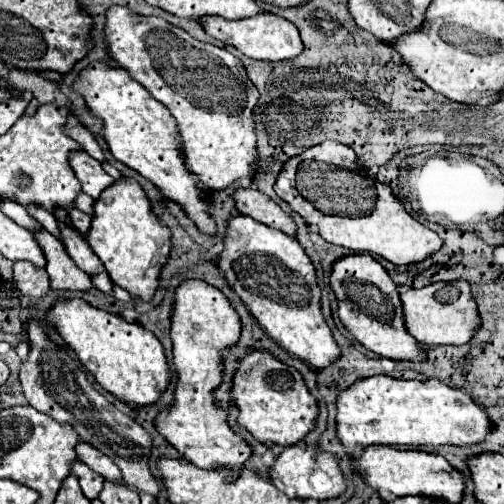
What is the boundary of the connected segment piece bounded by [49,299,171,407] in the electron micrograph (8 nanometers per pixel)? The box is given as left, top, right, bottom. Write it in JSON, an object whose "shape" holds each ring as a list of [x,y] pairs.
{"shape":[[[83,299],[59,301],[51,313],[49,323],[57,327],[65,343],[77,353],[87,371],[93,373],[95,381],[123,403],[139,407],[159,401],[161,393],[171,383],[169,365],[159,339],[137,323],[127,323],[119,315],[95,309]]]}

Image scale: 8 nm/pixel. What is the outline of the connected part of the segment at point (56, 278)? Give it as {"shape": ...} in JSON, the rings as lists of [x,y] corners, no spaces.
{"shape":[[[37,231],[33,233],[39,241],[45,257],[47,257],[47,273],[51,277],[51,287],[57,291],[91,291],[93,281],[83,273],[75,261],[67,255],[63,249],[63,243],[59,243],[49,231]]]}

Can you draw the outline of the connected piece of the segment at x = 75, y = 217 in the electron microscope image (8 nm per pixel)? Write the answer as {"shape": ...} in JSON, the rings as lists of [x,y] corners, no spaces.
{"shape":[[[75,209],[75,211],[69,213],[69,217],[71,217],[73,225],[75,225],[81,233],[87,233],[87,231],[89,231],[89,227],[91,227],[91,215],[87,215],[87,213]]]}

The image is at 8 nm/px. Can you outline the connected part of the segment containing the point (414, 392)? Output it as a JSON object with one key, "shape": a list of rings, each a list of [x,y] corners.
{"shape":[[[375,375],[359,381],[339,395],[337,435],[347,449],[369,445],[475,445],[485,441],[491,419],[461,389],[453,389],[439,379],[403,381]]]}

